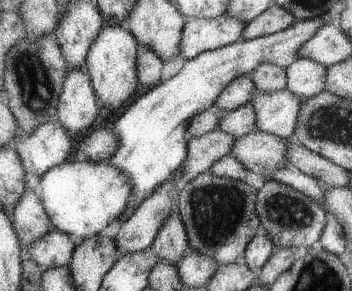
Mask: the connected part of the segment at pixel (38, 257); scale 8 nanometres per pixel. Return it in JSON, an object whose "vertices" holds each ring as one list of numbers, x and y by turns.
{"vertices":[[59,230,49,232,35,244,23,248,24,256,35,260,45,270,70,264,75,244,69,235]]}

